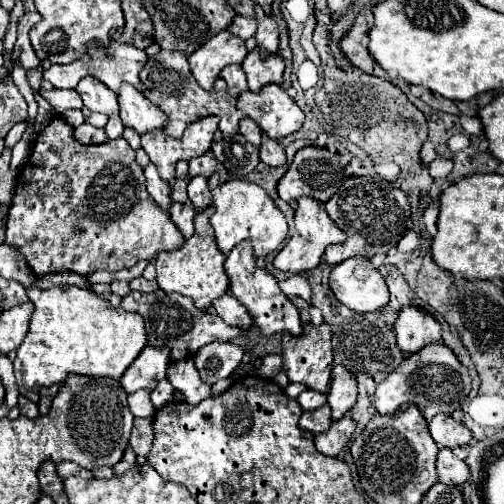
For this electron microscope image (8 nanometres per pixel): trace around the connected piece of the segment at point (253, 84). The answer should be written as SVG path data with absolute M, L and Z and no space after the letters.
M252 50L246 60L242 62L242 70L248 76L248 86L252 92L260 92L266 84L282 84L284 60L276 54L268 60L262 60L260 50Z

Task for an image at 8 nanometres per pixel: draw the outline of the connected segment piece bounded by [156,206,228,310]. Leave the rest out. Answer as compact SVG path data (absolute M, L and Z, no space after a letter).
M208 206L208 210L198 212L194 218L196 232L190 240L184 242L184 246L176 252L160 252L156 256L156 284L164 292L178 292L182 296L188 296L194 300L194 306L198 310L208 310L216 298L220 298L224 292L228 292L228 276L224 272L224 260L226 256L216 246L214 228L210 224L214 208Z

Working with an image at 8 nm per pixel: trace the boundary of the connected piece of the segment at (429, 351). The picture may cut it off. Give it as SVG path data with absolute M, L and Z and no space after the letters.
M430 344L428 348L406 356L402 364L376 388L374 406L382 416L392 416L404 404L414 404L420 408L426 420L436 414L452 414L460 408L470 392L468 370L458 362L454 352L444 344Z

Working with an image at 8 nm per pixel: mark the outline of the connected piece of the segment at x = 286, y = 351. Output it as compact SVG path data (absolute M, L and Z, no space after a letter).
M304 324L304 330L298 338L288 336L286 332L282 334L282 370L286 372L290 382L300 382L310 390L328 392L328 384L330 384L330 372L332 372L332 346L330 346L330 328L328 324L322 326L312 326L312 324Z

